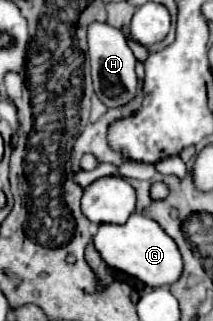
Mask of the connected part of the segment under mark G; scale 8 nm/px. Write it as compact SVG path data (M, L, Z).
M132 213L124 225L100 225L94 235L94 245L108 267L124 271L150 287L176 283L184 267L174 239L154 219L142 213Z

